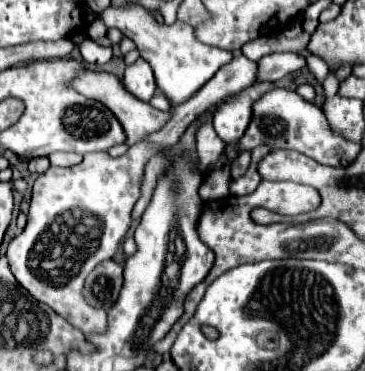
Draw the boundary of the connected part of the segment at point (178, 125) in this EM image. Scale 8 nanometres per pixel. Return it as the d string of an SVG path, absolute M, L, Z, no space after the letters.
M245 56L233 58L229 64L219 68L219 72L191 100L187 100L187 104L179 104L179 108L173 108L173 120L171 120L171 124L167 124L167 128L163 128L163 132L155 132L155 144L175 144L181 138L187 124L191 124L191 120L195 120L195 116L201 116L203 112L207 112L207 108L213 108L217 102L249 88L253 82L255 82L255 62L247 60Z

